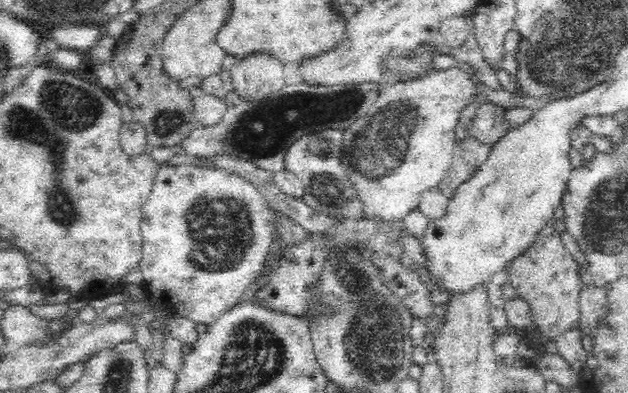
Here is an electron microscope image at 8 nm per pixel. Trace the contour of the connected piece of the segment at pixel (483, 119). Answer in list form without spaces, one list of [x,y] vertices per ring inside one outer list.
[[[484,103],[474,114],[469,126],[469,134],[479,138],[484,144],[495,145],[508,131],[510,122],[506,120],[508,108],[494,104]]]

